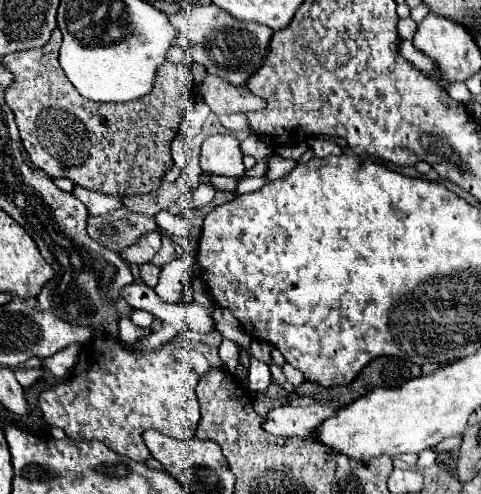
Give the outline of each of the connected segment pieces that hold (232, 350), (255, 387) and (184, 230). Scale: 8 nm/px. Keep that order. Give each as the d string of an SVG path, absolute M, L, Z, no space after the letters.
M223 339L223 343L219 345L219 357L221 357L221 361L223 361L223 369L225 369L227 373L235 375L233 369L237 369L237 363L239 363L237 343L233 343L233 341L229 341L229 339Z
M251 359L251 367L249 367L249 389L253 393L265 393L265 389L267 389L269 383L271 383L269 365L261 363L257 359Z
M169 211L157 213L155 221L157 221L157 227L159 227L159 229L163 229L163 231L167 231L167 233L171 233L171 235L179 235L179 237L181 237L181 235L187 235L187 233L189 233L189 227L187 227L185 219L181 219L181 217L177 217L177 215L171 215Z

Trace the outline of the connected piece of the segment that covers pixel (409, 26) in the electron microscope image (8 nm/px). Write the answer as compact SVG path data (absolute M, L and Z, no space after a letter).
M411 17L399 19L399 23L397 23L397 33L399 33L401 39L411 39L413 33L415 33L415 29L417 29L417 23Z

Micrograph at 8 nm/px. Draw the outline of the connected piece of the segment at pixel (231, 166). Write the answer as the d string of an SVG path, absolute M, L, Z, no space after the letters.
M213 135L201 145L201 169L209 175L243 177L245 165L235 135Z

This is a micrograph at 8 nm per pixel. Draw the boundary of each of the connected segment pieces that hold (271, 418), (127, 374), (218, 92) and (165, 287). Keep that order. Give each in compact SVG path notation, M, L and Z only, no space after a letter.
M315 403L309 407L281 405L271 409L265 415L261 427L271 435L305 437L307 441L311 441L311 435L317 429L317 425L321 425L321 421L325 421L331 415L333 415L333 409L321 403Z
M93 337L83 345L69 379L39 395L45 423L61 427L73 441L97 439L115 453L141 463L149 459L141 437L147 429L179 441L193 439L199 423L195 393L199 377L181 351L179 341L163 343L153 351L135 351L115 337Z
M205 75L201 85L197 85L197 91L215 115L261 111L267 107L267 103L261 97L253 95L247 87L229 85L221 77L213 75Z
M189 255L181 259L173 259L167 265L163 265L159 283L155 285L155 293L161 297L165 303L179 303L181 301L181 291L187 283L199 277L199 265L195 259Z

